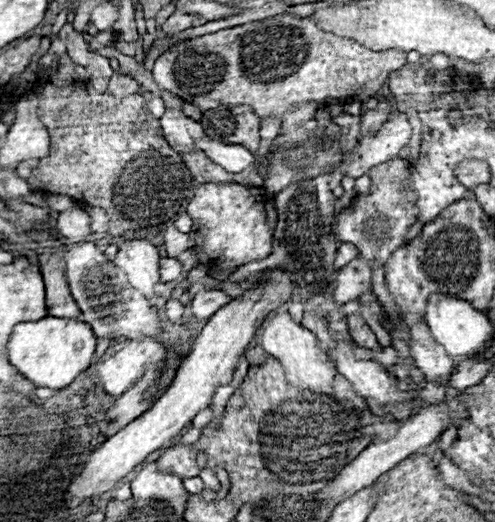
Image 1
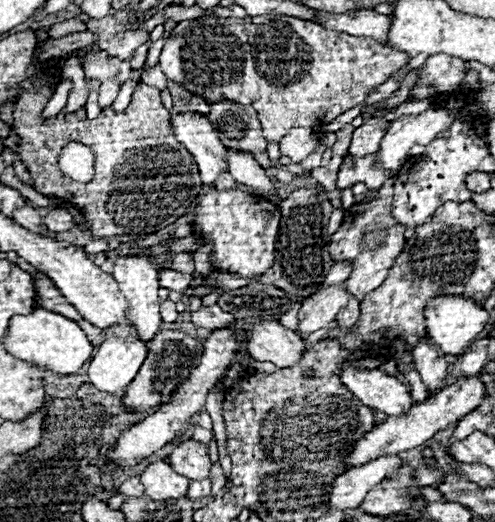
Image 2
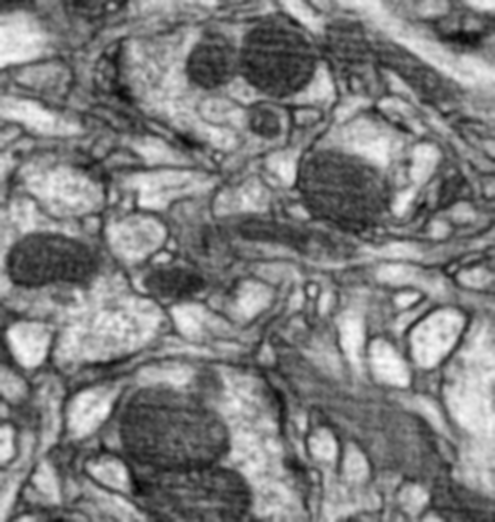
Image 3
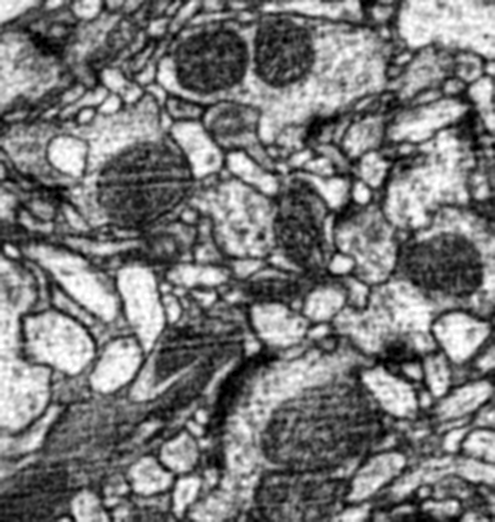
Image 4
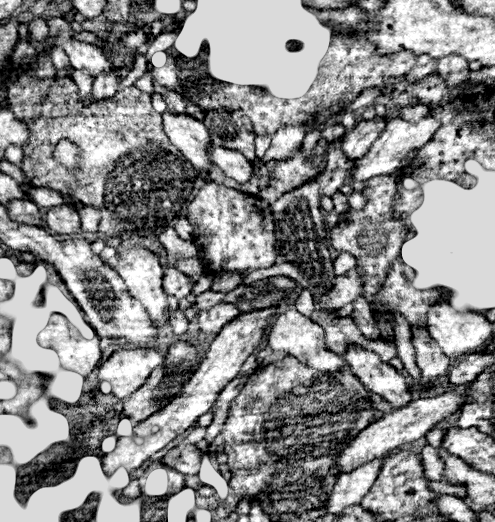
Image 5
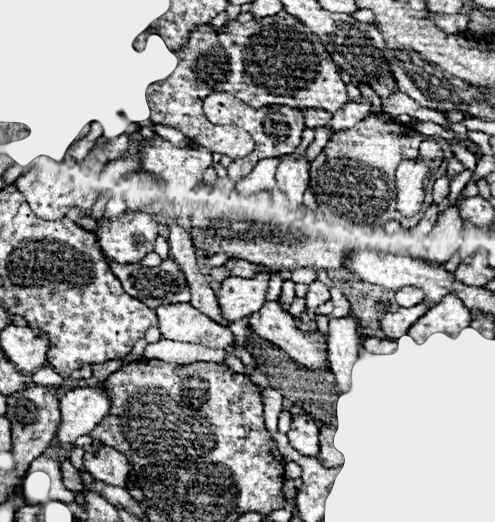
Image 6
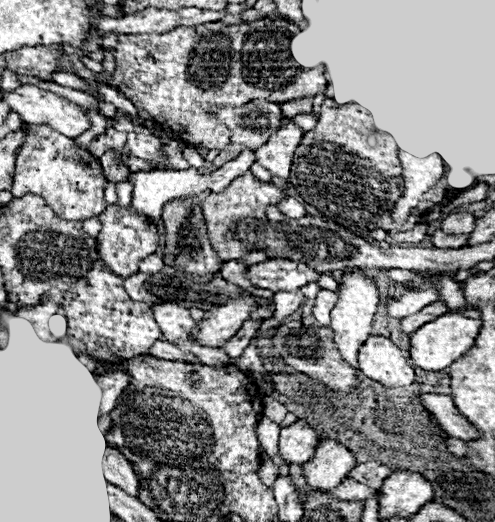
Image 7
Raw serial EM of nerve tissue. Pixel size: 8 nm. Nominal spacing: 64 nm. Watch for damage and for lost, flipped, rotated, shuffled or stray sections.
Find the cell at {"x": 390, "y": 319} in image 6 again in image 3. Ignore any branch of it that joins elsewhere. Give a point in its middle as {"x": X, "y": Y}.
{"x": 403, "y": 321}

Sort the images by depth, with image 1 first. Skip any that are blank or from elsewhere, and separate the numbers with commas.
1, 5, 2, 4, 7, 3, 6

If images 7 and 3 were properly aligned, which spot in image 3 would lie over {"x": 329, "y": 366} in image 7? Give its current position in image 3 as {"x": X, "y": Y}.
{"x": 337, "y": 370}

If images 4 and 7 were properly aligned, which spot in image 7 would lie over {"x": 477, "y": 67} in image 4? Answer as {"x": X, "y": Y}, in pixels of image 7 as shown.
{"x": 15, "y": 59}

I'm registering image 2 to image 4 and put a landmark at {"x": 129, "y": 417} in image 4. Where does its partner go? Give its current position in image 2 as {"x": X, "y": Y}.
{"x": 135, "y": 415}

